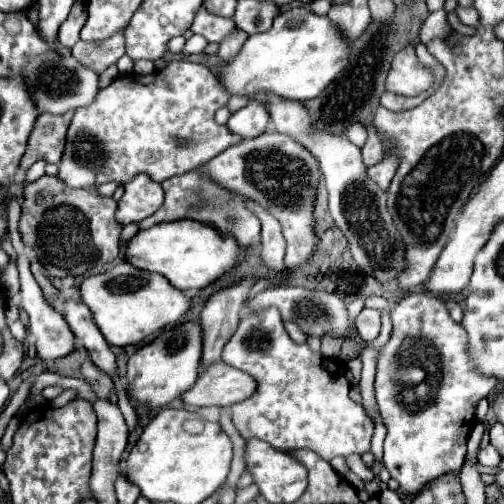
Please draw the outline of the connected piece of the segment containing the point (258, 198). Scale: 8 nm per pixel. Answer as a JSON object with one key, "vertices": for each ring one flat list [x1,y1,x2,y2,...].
{"vertices":[[264,132,258,138,242,140,226,148,214,160,202,166,202,172,228,190,234,190,266,208,280,224,286,238,286,268,298,268,310,262,318,250,314,232,314,196,318,194,320,166,302,144,280,132]]}

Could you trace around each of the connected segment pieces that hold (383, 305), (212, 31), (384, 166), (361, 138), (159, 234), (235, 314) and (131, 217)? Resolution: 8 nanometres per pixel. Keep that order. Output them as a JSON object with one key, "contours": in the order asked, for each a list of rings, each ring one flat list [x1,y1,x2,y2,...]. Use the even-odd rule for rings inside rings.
{"contours":[[[368,298,366,300,366,308,374,308,382,312,382,320,390,320,390,302,384,298]],[[204,8,198,10,194,22,192,22,192,32,204,36,208,42,216,42,220,44,226,36,230,36,230,32,234,32,234,20,226,20,214,14,208,14]],[[388,156,382,162,378,162,376,166,368,168,368,174,372,180,378,180,378,184,382,184,382,190,386,190,390,186,390,180,394,178,396,170,398,170,398,156]],[[353,123,347,126,345,130,346,136,349,140,356,144,358,147,362,148,367,139,367,131,359,123]],[[174,220,140,230,120,248,120,258,136,268,164,274,178,290,200,290,236,266,242,256,232,236,220,236,214,228,202,222]],[[244,278,228,288,216,290,204,304,200,314,200,324,204,330,204,352,202,366,208,366,220,360,224,344,236,332,244,302,250,288,256,284,256,278]],[[138,174,136,180,124,186,124,196,118,202,116,218,122,224,140,222,146,216,150,216,154,210,158,210,162,200,164,200,162,186,150,180,150,176]]]}

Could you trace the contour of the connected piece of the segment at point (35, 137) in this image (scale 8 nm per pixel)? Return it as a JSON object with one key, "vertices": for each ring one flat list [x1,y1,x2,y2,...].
{"vertices":[[68,112,64,116,52,116,52,114,38,116,38,120,30,132,26,152,20,162,22,172,28,170,38,160,58,164,58,160,62,158,64,146,66,146,66,132,68,132,68,126,70,126,73,116,74,112]]}

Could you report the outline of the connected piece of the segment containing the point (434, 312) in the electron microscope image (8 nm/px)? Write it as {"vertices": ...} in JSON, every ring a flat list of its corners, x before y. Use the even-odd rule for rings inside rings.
{"vertices":[[408,294,392,310,392,326,394,330,390,342,382,348,374,382,376,402,388,428,384,440,384,466,390,476,400,482,400,488,406,494,416,494,432,478,444,472,458,472,462,468,468,432,476,422,476,404,496,388,496,382,472,370,474,364,466,352,466,332,450,318,448,306,442,298,428,294]]}

